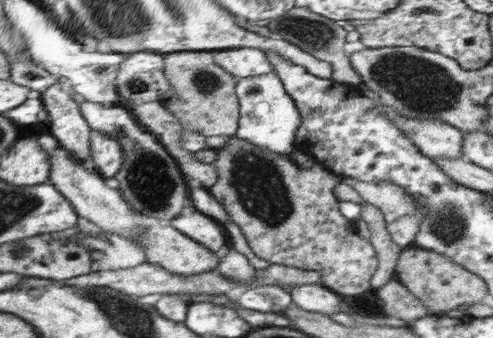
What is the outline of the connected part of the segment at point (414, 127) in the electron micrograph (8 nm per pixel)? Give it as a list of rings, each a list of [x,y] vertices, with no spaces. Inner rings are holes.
[[[360,82],[359,92],[374,98],[379,112],[394,121],[401,131],[410,138],[419,150],[430,158],[462,157],[463,133],[439,120],[415,120],[407,116],[399,116],[393,108],[379,102],[379,96]]]

